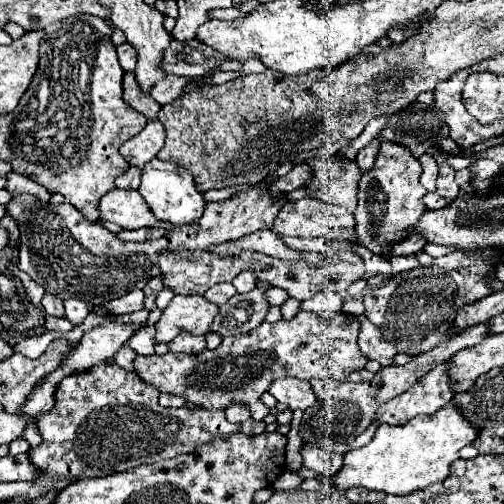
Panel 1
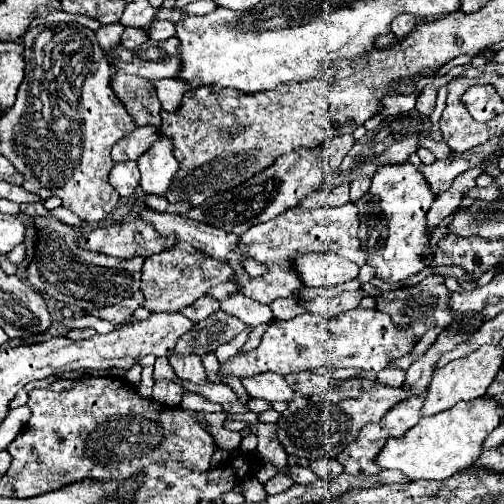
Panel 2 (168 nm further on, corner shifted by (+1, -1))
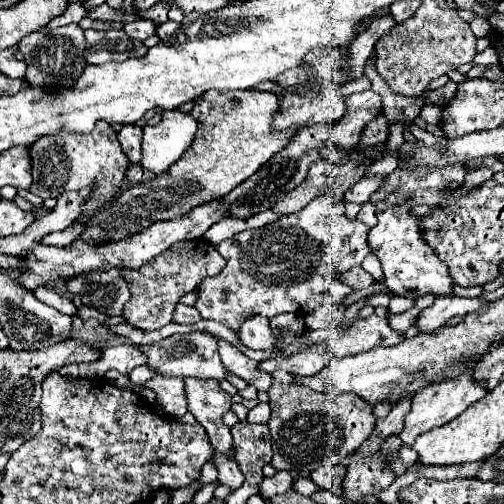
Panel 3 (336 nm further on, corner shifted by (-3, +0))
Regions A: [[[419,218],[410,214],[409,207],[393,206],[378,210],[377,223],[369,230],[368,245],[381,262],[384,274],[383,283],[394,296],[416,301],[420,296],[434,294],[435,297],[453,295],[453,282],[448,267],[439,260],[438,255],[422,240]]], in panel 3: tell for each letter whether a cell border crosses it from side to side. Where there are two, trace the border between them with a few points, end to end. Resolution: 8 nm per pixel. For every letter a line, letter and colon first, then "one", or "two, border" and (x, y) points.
A: one

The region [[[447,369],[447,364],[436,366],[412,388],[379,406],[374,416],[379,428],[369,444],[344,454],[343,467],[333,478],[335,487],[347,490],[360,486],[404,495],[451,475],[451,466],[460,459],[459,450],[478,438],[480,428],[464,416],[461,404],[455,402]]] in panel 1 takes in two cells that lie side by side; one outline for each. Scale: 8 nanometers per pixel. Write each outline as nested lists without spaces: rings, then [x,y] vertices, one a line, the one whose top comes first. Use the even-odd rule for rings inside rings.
[[[439,365],[406,392],[387,400],[375,411],[378,425],[407,425],[412,418],[435,414],[454,399],[449,385],[448,365]]]
[[[454,399],[435,414],[412,418],[407,425],[379,425],[369,444],[344,454],[343,467],[333,478],[334,486],[341,490],[360,486],[395,495],[423,490],[451,475],[451,466],[460,459],[459,450],[471,445],[479,431]]]

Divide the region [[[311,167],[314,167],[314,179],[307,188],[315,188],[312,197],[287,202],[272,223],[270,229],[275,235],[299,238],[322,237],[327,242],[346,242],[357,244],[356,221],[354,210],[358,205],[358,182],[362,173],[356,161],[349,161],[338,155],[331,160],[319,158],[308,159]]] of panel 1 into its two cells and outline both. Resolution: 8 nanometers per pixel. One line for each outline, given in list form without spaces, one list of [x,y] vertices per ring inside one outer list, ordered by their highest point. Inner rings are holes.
[[[341,155],[331,160],[306,161],[314,167],[314,179],[307,186],[316,189],[312,196],[354,213],[358,205],[358,182],[362,177],[356,161],[346,160]]]
[[[310,197],[287,202],[272,223],[271,232],[275,235],[290,236],[299,238],[322,237],[327,242],[346,242],[347,244],[357,244],[358,234],[356,234],[356,221],[354,213],[347,211],[338,205],[324,202],[322,199]]]

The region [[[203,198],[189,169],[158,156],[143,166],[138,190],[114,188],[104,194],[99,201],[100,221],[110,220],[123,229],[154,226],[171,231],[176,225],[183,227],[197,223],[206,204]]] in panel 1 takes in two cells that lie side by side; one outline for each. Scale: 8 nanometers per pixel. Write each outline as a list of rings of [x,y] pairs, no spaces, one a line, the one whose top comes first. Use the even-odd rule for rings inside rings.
[[[161,156],[153,158],[143,166],[138,192],[155,217],[181,227],[197,223],[206,204],[195,186],[191,171]]]
[[[117,189],[104,194],[99,201],[100,221],[110,220],[121,228],[134,229],[146,227],[175,229],[176,224],[162,221],[148,209],[147,202],[140,197],[138,190]]]

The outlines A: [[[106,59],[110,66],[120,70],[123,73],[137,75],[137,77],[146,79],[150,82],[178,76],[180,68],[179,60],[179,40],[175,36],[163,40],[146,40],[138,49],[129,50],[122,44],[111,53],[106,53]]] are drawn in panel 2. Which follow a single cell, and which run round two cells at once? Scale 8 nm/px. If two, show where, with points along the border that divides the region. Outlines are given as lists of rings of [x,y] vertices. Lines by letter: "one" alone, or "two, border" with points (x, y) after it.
A: one

